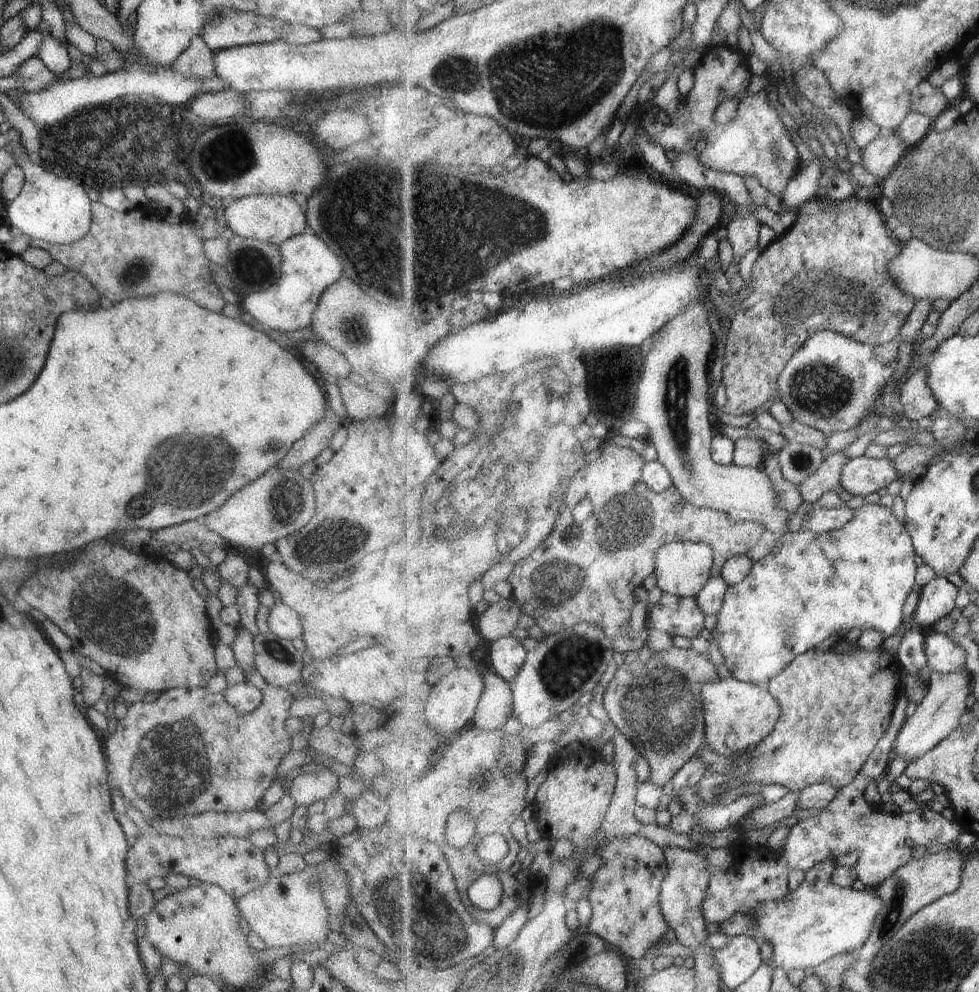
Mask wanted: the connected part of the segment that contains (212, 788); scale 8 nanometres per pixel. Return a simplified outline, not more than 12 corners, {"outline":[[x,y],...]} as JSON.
{"outline":[[173,687],[103,736],[147,820],[251,810],[293,701]]}

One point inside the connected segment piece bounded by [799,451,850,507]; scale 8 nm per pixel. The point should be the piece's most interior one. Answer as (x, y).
(827, 478)

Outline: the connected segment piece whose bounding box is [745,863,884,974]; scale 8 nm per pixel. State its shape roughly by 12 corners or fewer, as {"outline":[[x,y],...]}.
{"outline":[[821,863],[753,914],[772,960],[817,968],[859,951],[883,899]]}

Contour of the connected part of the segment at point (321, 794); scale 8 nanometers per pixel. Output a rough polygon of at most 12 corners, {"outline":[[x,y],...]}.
{"outline":[[329,768],[307,769],[287,790],[296,806],[307,807],[337,790]]}

